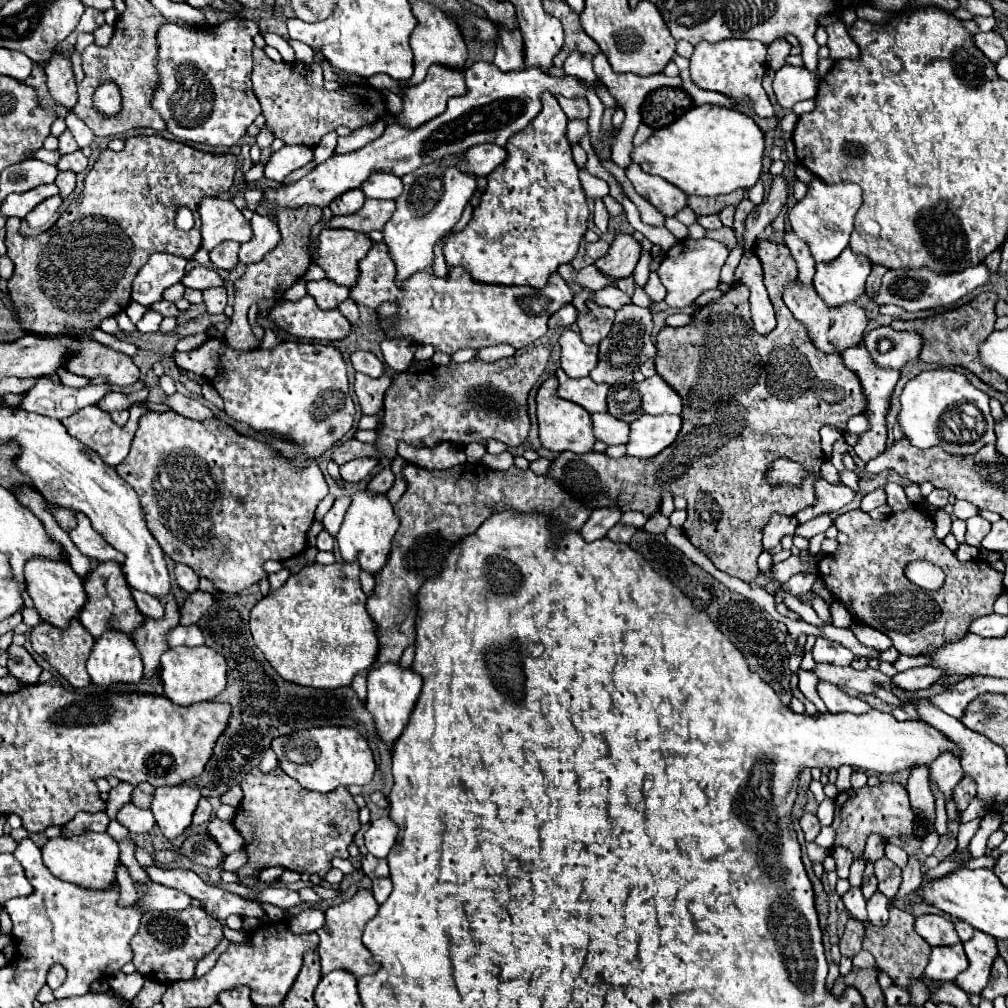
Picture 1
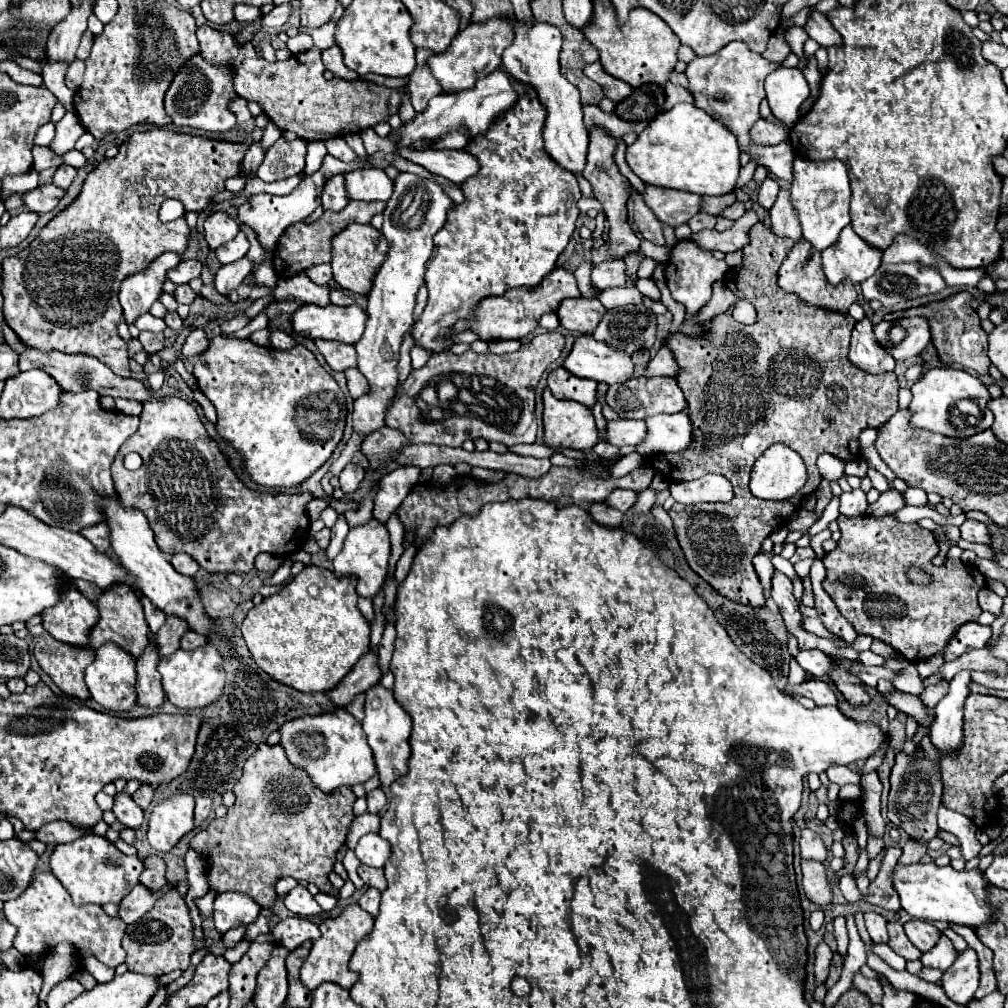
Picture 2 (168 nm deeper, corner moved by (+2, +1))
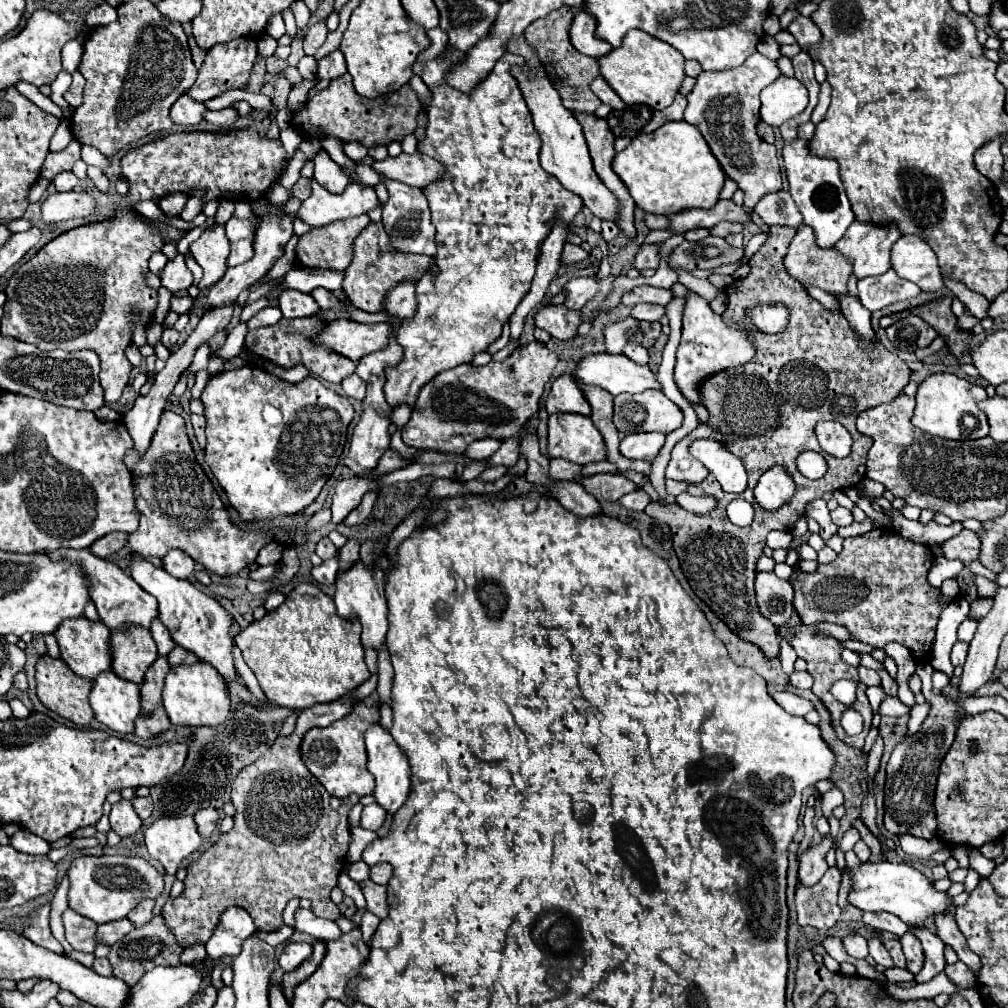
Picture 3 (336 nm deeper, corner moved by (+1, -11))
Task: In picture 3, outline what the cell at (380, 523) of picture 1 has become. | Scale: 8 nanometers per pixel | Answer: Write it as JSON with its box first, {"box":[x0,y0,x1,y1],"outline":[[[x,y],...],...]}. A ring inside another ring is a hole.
{"box":[335,562,387,650],"outline":[[[357,562],[355,566],[351,566],[347,572],[339,574],[337,582],[335,582],[335,606],[337,606],[337,614],[345,620],[357,620],[363,628],[361,632],[361,644],[363,648],[373,648],[373,650],[381,650],[387,638],[387,598],[385,598],[385,586],[383,586],[383,570],[377,568],[373,574],[373,568],[363,566],[363,562]]]}

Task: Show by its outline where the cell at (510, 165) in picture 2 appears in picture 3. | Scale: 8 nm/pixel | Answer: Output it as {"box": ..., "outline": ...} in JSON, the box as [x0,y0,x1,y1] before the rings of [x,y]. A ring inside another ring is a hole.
{"box":[383,48,583,410],"outline":[[[451,48],[433,60],[413,64],[413,72],[423,78],[431,92],[431,100],[425,104],[425,136],[417,142],[417,150],[441,162],[445,168],[437,182],[423,188],[423,194],[429,200],[433,226],[437,228],[437,254],[433,256],[433,262],[439,266],[439,274],[431,276],[427,272],[417,282],[417,310],[411,320],[403,320],[399,326],[397,342],[403,348],[403,358],[397,366],[387,366],[387,382],[383,386],[385,400],[393,408],[407,404],[415,410],[419,390],[431,378],[443,370],[471,364],[477,352],[485,352],[501,336],[503,324],[511,318],[531,288],[541,242],[557,218],[571,224],[583,206],[579,196],[565,190],[555,176],[547,174],[539,164],[541,138],[533,126],[531,112],[521,96],[517,80],[511,76],[511,68],[523,64],[523,60],[513,54],[503,54],[491,74],[465,94],[445,82],[447,72],[463,58],[463,52]]]}

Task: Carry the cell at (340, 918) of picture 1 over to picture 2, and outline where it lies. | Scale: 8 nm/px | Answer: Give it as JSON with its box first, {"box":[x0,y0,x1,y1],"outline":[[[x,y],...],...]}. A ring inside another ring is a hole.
{"box":[300,904,374,990],"outline":[[[358,904],[346,906],[342,910],[342,914],[336,916],[336,918],[324,918],[320,922],[322,936],[312,942],[312,950],[310,950],[310,954],[304,960],[302,970],[300,970],[300,980],[310,990],[316,990],[322,982],[336,982],[342,988],[350,988],[354,982],[358,982],[360,976],[348,968],[348,962],[352,958],[356,944],[370,932],[372,924],[374,924],[374,918],[370,918],[370,914],[364,912]]]}

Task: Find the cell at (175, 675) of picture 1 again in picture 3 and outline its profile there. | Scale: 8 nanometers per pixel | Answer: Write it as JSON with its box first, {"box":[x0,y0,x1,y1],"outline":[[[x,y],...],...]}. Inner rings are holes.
{"box":[163,662,231,726],"outline":[[[195,662],[169,670],[163,688],[163,706],[175,726],[219,726],[231,710],[231,700],[223,676],[219,676],[211,664]]]}

